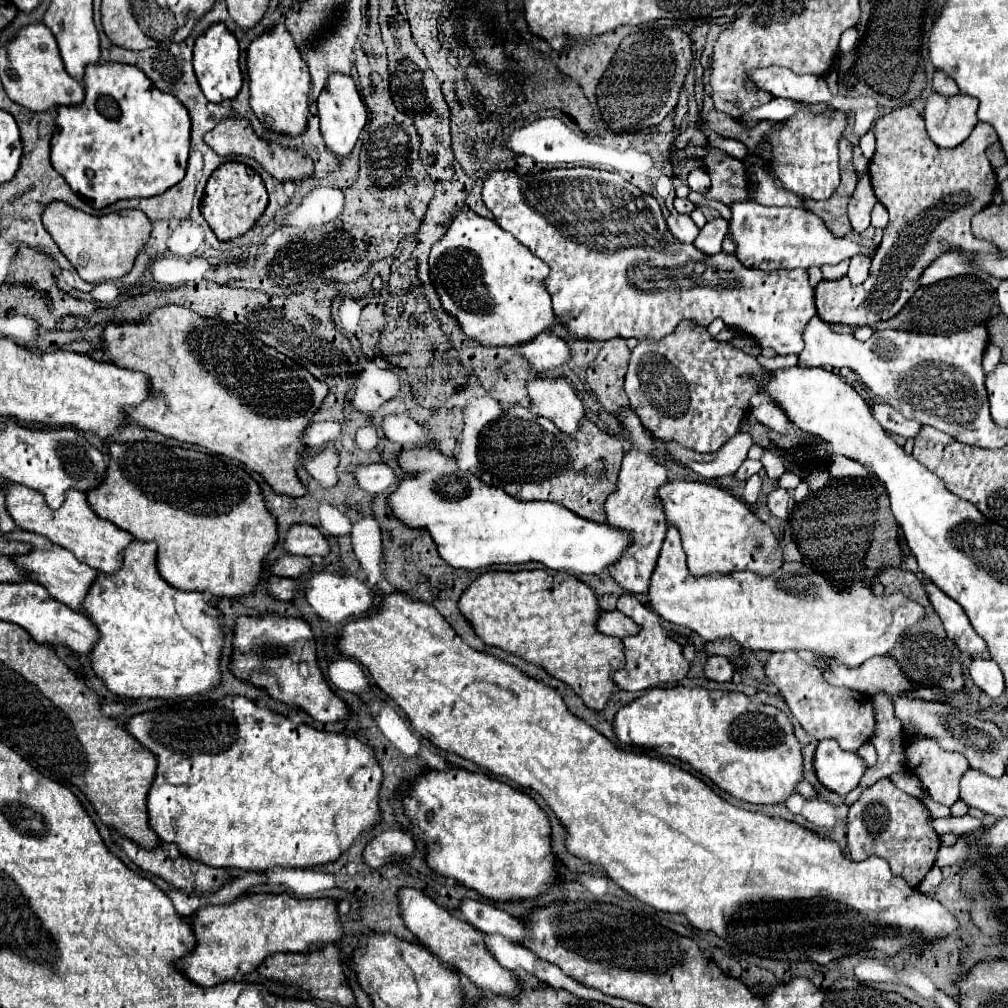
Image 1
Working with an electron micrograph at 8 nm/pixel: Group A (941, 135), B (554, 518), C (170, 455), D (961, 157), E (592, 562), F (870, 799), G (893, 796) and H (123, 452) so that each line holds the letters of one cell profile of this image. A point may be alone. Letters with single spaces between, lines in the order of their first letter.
A
B E
C H
D
F G

